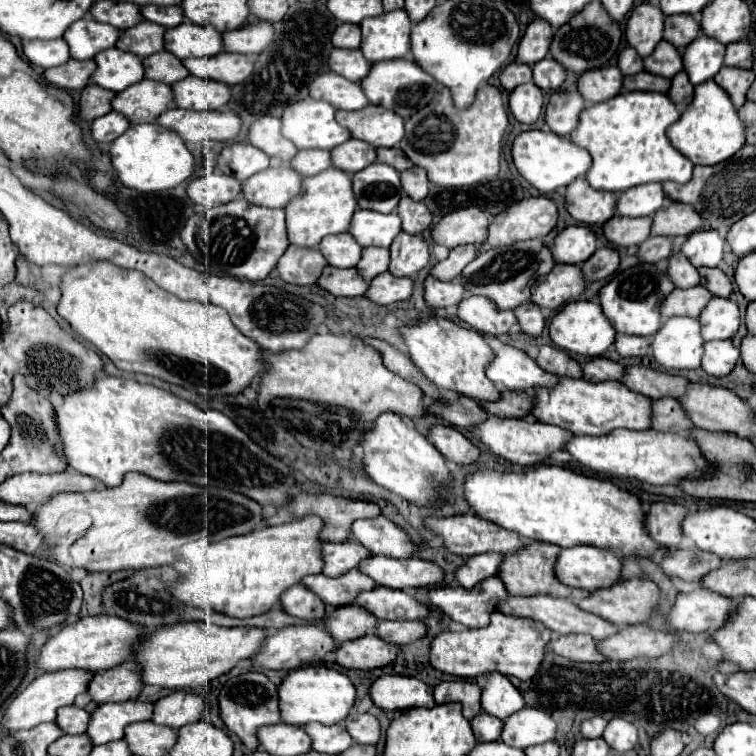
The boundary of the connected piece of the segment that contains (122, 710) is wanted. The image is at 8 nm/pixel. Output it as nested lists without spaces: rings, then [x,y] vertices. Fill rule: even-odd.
[[[138,699],[124,701],[124,703],[98,705],[92,713],[86,735],[90,735],[94,745],[118,741],[118,739],[124,739],[124,731],[130,723],[148,721],[152,713],[154,713],[154,705]]]

